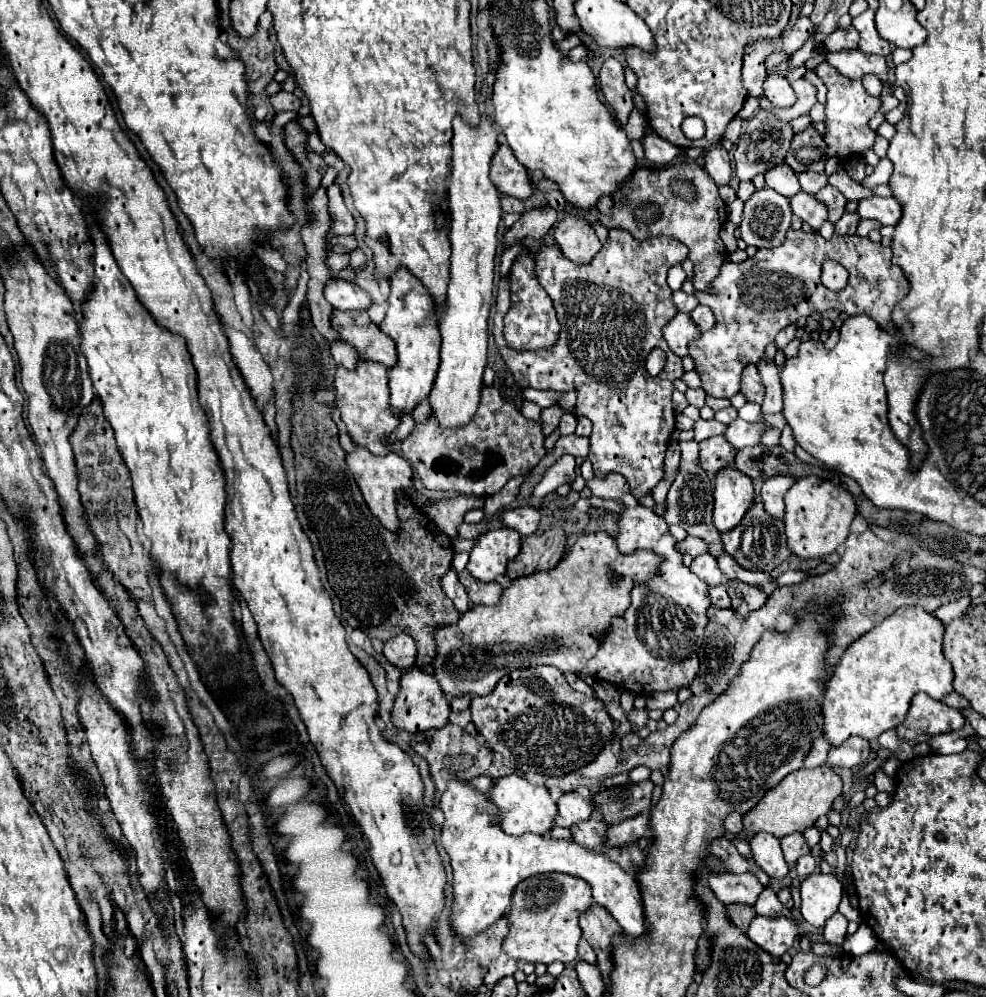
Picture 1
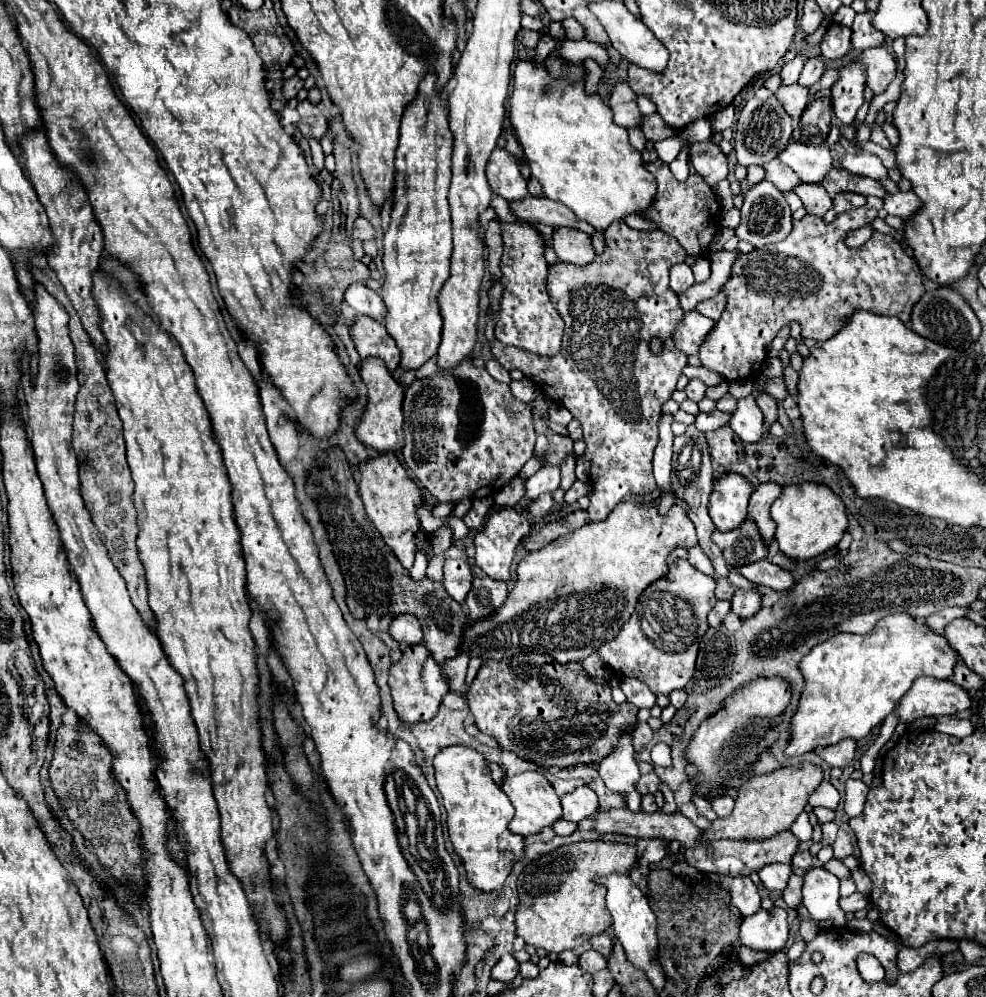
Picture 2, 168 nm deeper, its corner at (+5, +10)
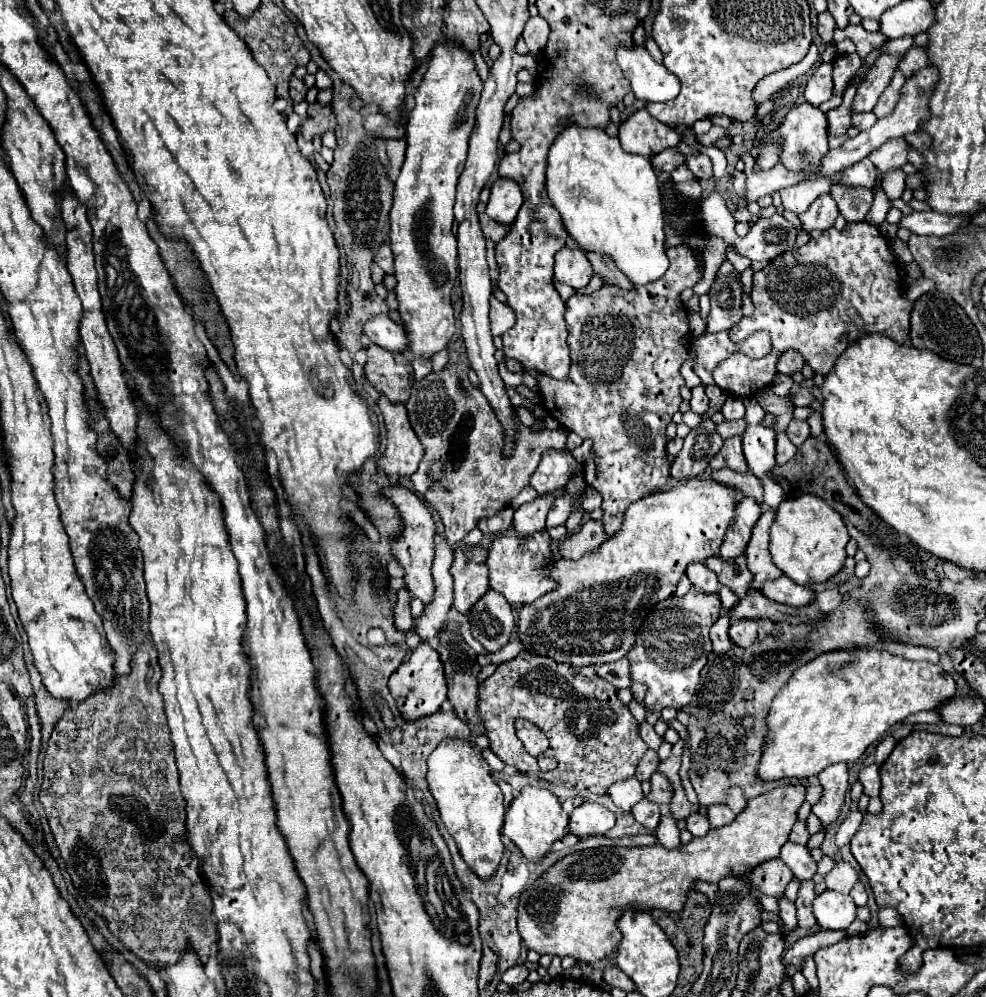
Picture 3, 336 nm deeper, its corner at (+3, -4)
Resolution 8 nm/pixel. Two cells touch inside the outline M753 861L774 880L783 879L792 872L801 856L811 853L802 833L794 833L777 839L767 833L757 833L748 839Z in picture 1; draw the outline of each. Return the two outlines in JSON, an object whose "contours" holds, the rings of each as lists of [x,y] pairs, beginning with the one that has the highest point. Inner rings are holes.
{"contours":[[[[757,833],[748,839],[751,848],[753,861],[758,864],[764,872],[774,880],[783,879],[788,873],[792,872],[792,868],[784,858],[780,839],[767,833]]],[[[794,833],[780,839],[780,846],[788,867],[793,868],[797,859],[811,853],[811,845],[807,844],[802,833]]]]}

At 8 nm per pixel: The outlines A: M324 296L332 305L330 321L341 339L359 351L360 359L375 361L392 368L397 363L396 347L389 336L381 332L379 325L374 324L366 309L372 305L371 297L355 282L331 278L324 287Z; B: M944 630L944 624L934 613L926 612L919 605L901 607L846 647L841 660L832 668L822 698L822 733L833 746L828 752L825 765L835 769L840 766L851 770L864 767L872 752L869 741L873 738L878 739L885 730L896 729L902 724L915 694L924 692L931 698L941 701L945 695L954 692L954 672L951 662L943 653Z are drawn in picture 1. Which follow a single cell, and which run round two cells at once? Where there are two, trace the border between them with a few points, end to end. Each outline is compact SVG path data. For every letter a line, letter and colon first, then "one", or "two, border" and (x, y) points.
A: two, border (334, 309), (363, 309), (365, 311)
B: two, border (868, 741), (860, 736), (852, 736), (839, 745), (833, 746)

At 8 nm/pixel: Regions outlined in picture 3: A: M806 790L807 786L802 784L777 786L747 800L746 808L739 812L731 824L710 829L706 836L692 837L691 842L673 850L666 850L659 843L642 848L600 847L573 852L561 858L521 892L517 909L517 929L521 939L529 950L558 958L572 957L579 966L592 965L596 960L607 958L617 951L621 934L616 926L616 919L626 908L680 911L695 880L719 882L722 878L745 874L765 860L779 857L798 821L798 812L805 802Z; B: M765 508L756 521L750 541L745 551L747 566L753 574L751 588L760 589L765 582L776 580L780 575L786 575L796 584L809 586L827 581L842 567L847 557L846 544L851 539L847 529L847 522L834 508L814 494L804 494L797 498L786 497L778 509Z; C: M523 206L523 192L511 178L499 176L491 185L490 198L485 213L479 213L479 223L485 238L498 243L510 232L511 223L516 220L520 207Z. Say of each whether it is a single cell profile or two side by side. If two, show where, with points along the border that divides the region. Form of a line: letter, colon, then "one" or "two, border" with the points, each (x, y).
A: one
B: two, border (775, 515), (768, 531), (768, 551), (771, 555), (771, 560), (783, 574)
C: two, border (485, 213), (502, 223), (510, 224)

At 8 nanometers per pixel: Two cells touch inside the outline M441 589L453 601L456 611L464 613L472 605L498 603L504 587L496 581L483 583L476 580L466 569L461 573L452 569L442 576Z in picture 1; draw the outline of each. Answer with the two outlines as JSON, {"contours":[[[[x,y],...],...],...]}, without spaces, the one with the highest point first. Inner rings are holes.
{"contours":[[[[449,570],[447,574],[442,576],[441,589],[453,601],[456,611],[464,613],[470,610],[471,605],[466,588],[464,588],[464,585],[459,580],[456,570]]],[[[466,569],[458,573],[458,577],[464,585],[464,588],[466,588],[471,606],[478,604],[493,605],[498,603],[502,595],[502,590],[504,590],[504,587],[496,581],[483,583],[480,580],[476,580]]]]}

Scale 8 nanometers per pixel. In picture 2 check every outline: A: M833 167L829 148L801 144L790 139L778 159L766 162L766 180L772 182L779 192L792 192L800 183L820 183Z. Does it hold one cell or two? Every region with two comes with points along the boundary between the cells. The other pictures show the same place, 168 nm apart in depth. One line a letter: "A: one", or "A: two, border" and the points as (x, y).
A: two, border (778, 159), (787, 165), (801, 182)

